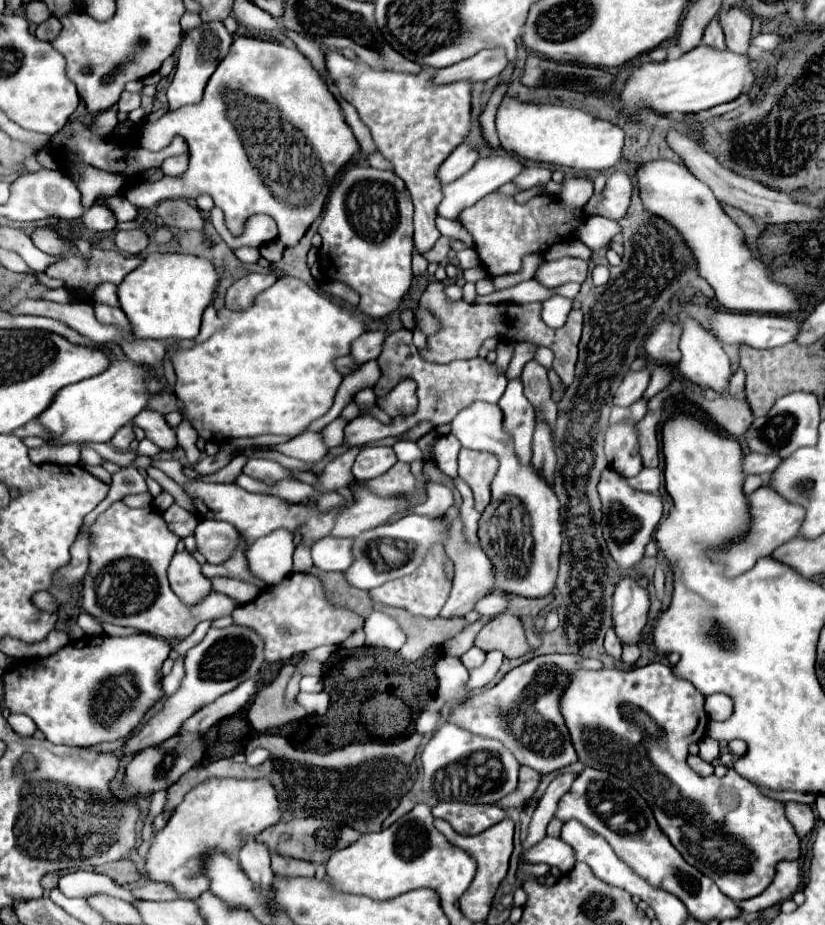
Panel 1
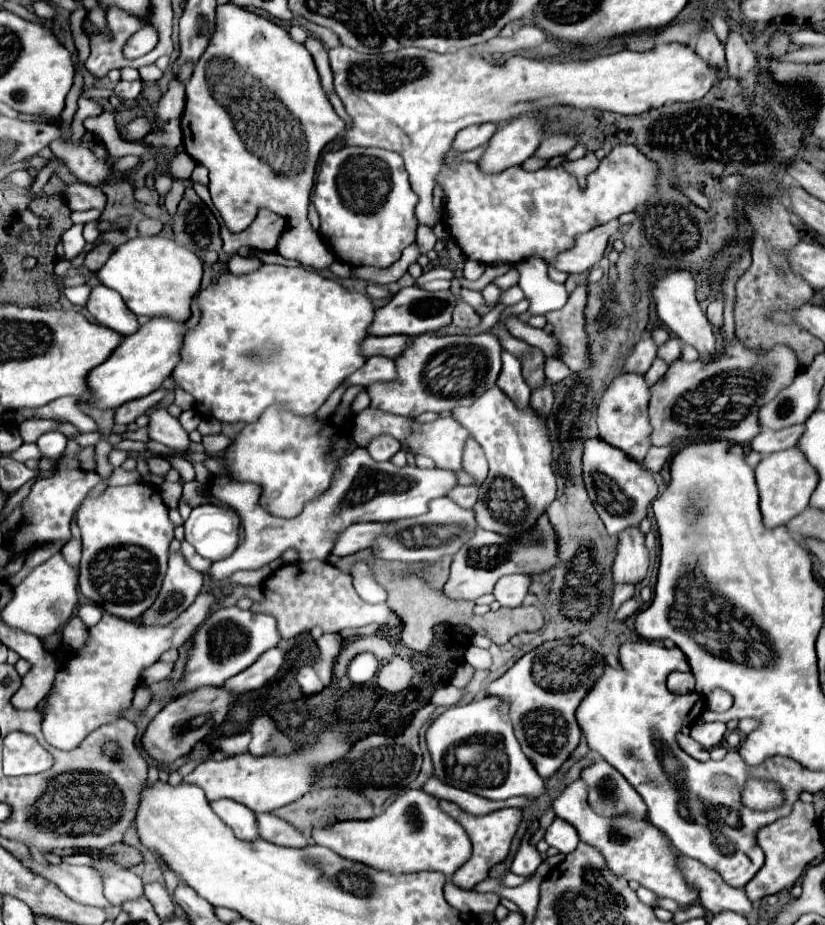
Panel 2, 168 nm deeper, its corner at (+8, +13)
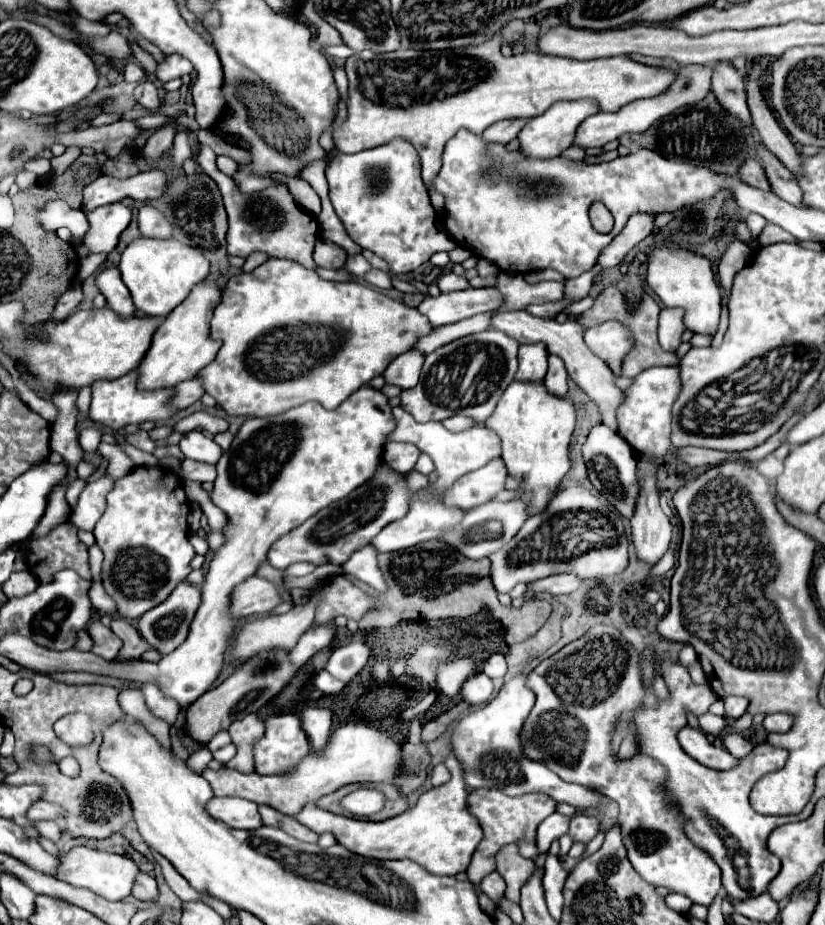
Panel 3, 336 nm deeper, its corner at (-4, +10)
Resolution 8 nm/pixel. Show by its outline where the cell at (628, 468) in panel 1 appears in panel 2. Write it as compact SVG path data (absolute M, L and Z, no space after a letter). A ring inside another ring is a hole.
M622 372L618 378L612 380L608 390L604 392L600 404L598 404L598 430L600 438L608 444L620 448L636 462L642 462L650 442L648 434L652 432L652 426L648 422L648 402L650 402L650 386L646 384L644 374L626 374Z

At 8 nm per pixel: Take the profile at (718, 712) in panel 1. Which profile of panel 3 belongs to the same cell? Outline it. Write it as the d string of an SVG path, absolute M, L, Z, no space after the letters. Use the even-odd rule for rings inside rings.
M726 697L724 699L724 709L726 709L726 717L730 719L738 719L746 713L748 707L748 699L744 697Z

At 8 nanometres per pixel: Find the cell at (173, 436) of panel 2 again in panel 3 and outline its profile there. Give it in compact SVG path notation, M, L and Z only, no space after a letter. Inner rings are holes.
M188 431L180 443L178 443L180 451L186 455L186 459L194 459L194 461L204 461L204 463L218 463L222 449L206 435L202 435L200 431Z

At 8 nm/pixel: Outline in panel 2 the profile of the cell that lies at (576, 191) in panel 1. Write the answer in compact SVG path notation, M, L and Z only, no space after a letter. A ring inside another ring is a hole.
M588 152L584 158L580 158L580 160L574 160L574 162L564 162L562 164L570 174L574 174L576 178L578 178L578 184L581 188L585 188L586 186L586 176L592 172L592 170L596 170L596 166L598 166L598 158L596 158L596 154L594 152Z

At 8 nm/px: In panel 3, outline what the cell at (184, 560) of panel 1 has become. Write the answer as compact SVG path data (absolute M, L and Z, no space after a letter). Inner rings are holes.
M182 581L172 593L170 597L160 603L158 607L150 609L148 613L144 613L140 619L138 619L138 631L140 635L156 649L160 651L162 655L170 653L172 649L176 649L188 635L188 629L190 629L190 623L196 615L196 609L200 607L202 603L202 591L198 585L190 585L188 581Z

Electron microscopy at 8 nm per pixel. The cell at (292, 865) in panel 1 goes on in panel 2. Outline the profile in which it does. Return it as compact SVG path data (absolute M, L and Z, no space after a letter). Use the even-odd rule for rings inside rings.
M256 814L256 822L260 836L268 842L292 848L308 846L308 838L300 834L300 830L294 830L290 822L284 822L284 818L276 818L274 814Z

